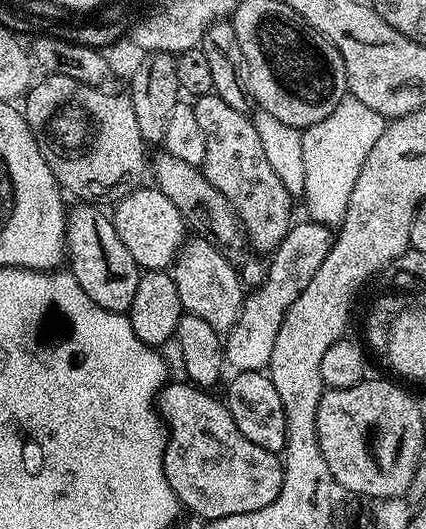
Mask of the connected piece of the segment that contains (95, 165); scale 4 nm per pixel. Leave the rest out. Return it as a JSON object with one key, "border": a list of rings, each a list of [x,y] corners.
{"border":[[[49,74],[45,78],[38,79],[25,93],[23,111],[27,126],[39,146],[39,154],[43,154],[47,166],[51,166],[51,174],[55,174],[62,189],[70,197],[78,196],[78,201],[101,202],[97,200],[104,196],[120,198],[142,187],[141,175],[147,172],[147,145],[139,134],[131,98],[124,91],[105,92],[107,90],[104,87],[93,87],[71,77]]]}

